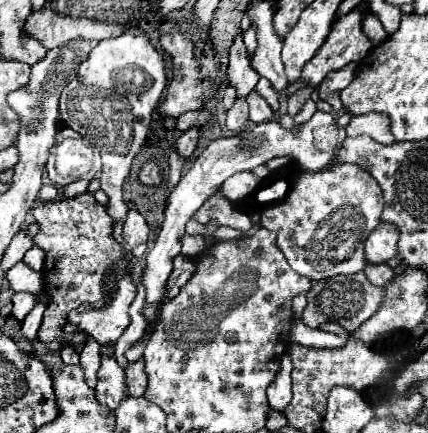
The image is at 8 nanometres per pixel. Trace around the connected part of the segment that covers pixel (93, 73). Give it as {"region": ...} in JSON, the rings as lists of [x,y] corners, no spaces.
{"region":[[[123,34],[99,42],[89,58],[79,66],[77,76],[63,88],[59,98],[61,120],[83,134],[103,158],[101,190],[109,196],[107,214],[117,220],[125,220],[127,204],[121,194],[125,176],[129,174],[135,154],[141,150],[147,134],[151,116],[159,104],[161,92],[167,86],[165,58],[143,34]]]}

